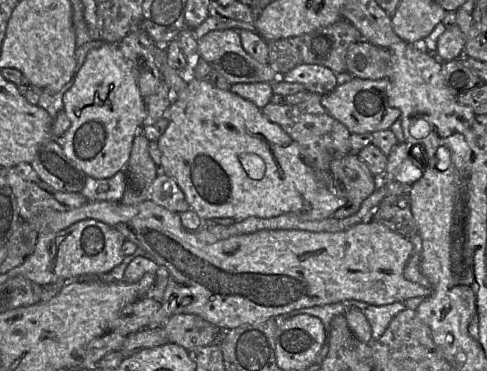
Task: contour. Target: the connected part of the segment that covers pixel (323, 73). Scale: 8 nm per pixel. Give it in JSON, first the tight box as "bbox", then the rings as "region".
{"bbox":[279,64,338,95],"region":[[[302,64],[279,76],[289,83],[301,83],[308,92],[320,95],[331,92],[338,84],[336,73],[328,67],[316,64]]]}

